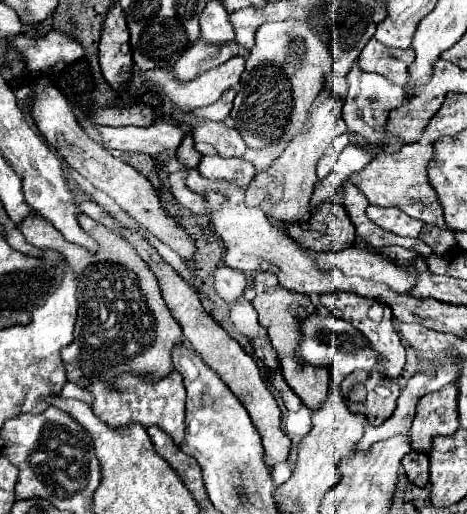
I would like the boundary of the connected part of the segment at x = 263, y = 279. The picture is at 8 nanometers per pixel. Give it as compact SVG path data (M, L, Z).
M259 272L253 278L253 288L257 294L251 304L255 306L259 314L261 326L299 326L299 320L309 316L315 310L309 296L295 296L295 292L287 292L285 288L279 288L279 282L275 280L275 274L271 272Z

